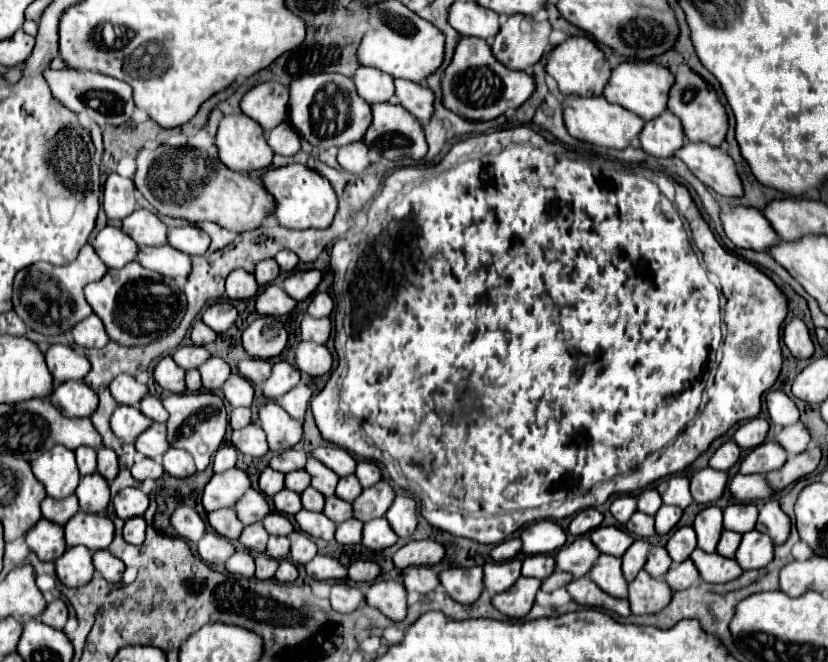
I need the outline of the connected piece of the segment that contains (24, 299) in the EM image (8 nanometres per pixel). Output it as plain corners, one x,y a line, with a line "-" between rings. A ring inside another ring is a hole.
86,244
80,250
78,258
72,264
50,266
50,268
46,268
46,264
36,264
32,268
24,268
14,278
14,296
12,296
14,312
24,320
26,328
30,328
34,332
40,332
44,336
66,334
66,332
70,332
70,328
74,328
74,324
82,322
86,316
92,314
92,308
90,308
90,304
86,304
86,298
84,298
84,286
100,280
106,272
108,272
106,264
102,264
102,260
96,256
96,252
90,244
-
44,274
48,274
56,282
56,286
62,292
60,298
42,296
42,292
34,286
34,278
40,278

